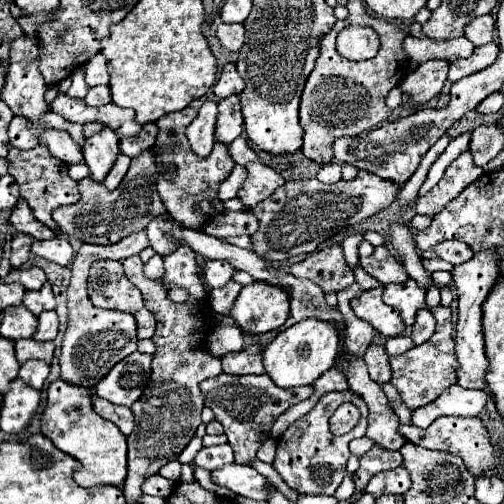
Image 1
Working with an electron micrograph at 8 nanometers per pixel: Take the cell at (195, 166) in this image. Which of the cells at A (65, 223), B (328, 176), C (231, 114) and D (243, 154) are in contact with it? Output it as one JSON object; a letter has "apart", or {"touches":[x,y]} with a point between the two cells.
{"A":{"touches":[159,194]},"B":"apart","C":{"touches":[221,143]},"D":{"touches":[230,155]}}

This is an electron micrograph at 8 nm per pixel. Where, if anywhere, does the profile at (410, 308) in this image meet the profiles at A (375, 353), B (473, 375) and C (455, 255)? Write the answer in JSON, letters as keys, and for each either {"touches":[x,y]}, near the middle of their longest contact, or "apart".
{"A":"apart","B":"apart","C":"apart"}

